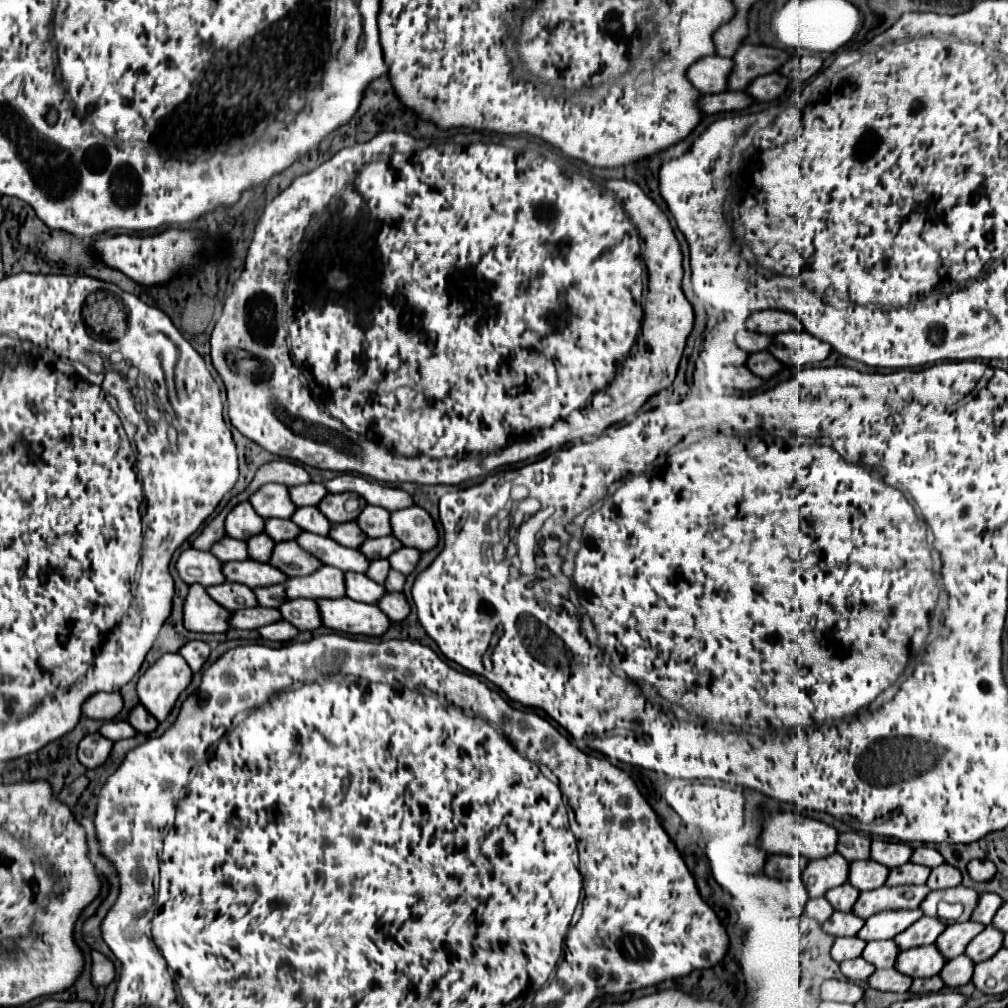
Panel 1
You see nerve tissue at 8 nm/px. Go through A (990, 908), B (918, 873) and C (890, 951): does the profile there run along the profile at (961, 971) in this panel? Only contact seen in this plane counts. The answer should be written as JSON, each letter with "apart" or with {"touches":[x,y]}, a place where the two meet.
{"A":"apart","B":"apart","C":"apart"}

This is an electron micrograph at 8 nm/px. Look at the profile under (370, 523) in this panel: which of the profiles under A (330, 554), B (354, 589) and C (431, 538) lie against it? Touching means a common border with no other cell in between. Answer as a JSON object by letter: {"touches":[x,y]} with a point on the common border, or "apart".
{"A":"apart","B":"apart","C":{"touches":[390,524]}}

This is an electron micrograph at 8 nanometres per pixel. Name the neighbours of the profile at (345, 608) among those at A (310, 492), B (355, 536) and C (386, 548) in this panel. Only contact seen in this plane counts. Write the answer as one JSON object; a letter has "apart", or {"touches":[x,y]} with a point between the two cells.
{"A":"apart","B":"apart","C":"apart"}

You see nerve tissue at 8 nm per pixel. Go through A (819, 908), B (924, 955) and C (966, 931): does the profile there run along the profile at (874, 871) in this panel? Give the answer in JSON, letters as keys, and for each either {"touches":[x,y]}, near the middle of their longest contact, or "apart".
{"A":"apart","B":"apart","C":"apart"}

